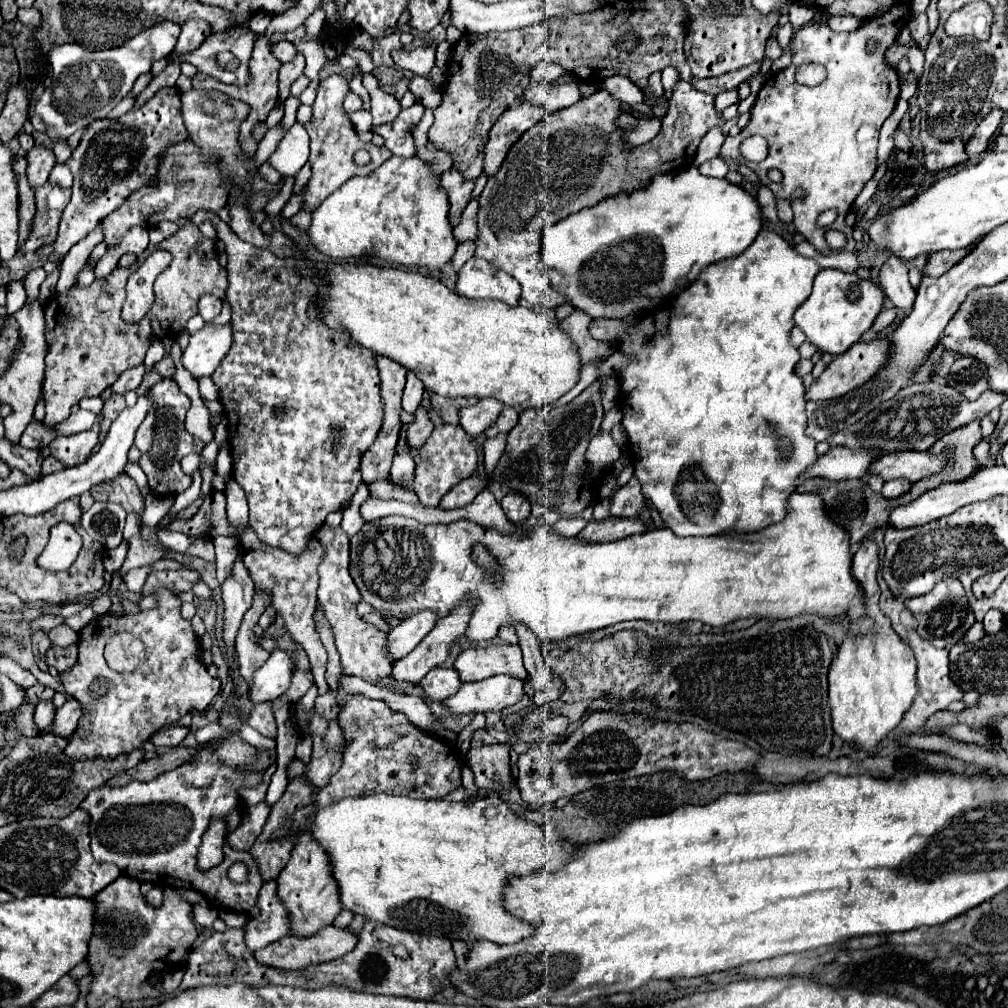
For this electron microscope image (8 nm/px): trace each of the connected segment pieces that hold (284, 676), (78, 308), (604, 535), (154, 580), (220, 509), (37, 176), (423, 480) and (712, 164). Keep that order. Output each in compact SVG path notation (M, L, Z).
M276 648L268 662L256 670L254 674L254 686L248 690L248 696L252 702L270 702L278 696L282 696L290 684L294 674L294 658L288 650Z
M138 258L130 268L116 268L112 276L104 280L104 284L94 282L90 288L74 286L68 296L56 294L46 304L46 308L50 308L46 310L46 424L56 426L58 422L66 420L70 416L70 408L84 396L98 396L116 382L120 372L144 360L144 354L154 338L150 320L144 318L140 324L126 324L120 318L126 298L126 280L140 262L142 258Z
M608 518L602 522L588 522L586 528L576 536L580 542L586 544L604 544L612 540L620 540L632 534L644 532L644 524L636 520L620 520L620 518Z
M182 566L180 570L150 572L148 580L146 580L146 586L144 586L144 596L152 594L160 586L168 586L168 588L178 590L178 592L188 592L188 590L192 590L194 582L200 582L200 580L202 580L200 572L190 568L190 566Z
M211 492L200 506L200 510L187 520L176 518L166 528L166 532L180 532L192 536L220 536L232 534L234 528L226 520L226 496L224 492Z
M34 146L30 152L28 152L28 184L32 190L40 188L44 182L48 182L48 174L52 170L52 166L56 164L54 160L54 154L46 148L40 148L40 146Z
M436 426L432 436L422 446L422 456L428 458L428 462L416 464L416 478L412 482L412 490L420 496L420 500L426 506L438 506L442 496L462 478L468 478L478 464L478 450L474 442L466 436L466 432L460 426Z
M712 158L712 160L706 160L702 166L700 166L700 172L704 176L712 176L712 178L724 178L728 174L728 164L726 160L722 158Z

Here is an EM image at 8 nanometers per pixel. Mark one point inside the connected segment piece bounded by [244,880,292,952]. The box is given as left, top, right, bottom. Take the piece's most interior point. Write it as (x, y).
(272, 924)

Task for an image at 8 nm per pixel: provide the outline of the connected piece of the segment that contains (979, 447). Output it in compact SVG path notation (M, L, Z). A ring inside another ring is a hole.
M982 439L973 449L973 454L981 466L993 466L996 464L996 457L989 456L989 449L990 446L987 439Z

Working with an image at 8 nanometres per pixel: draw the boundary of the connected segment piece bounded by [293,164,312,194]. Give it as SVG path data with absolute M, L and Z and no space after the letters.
M306 164L298 174L295 176L295 184L293 187L293 194L298 194L298 192L302 191L302 188L305 187L308 180L311 178L312 172L311 172L311 165Z

